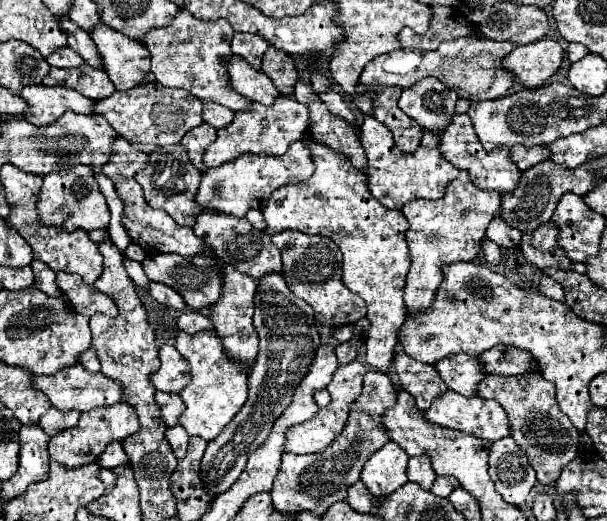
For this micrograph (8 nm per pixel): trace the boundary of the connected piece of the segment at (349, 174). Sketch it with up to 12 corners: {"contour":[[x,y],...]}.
{"contour":[[308,137],[316,171],[272,193],[264,233],[328,237],[388,373],[406,319],[408,219]]}

